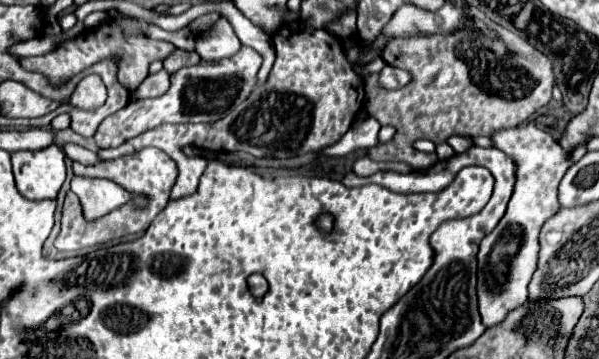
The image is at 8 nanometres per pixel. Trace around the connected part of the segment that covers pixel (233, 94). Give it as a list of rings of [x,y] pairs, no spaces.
[[[243,45],[229,59],[199,61],[193,67],[183,67],[171,75],[171,87],[165,95],[155,99],[131,101],[121,111],[103,119],[95,133],[95,141],[101,149],[107,149],[107,147],[119,147],[121,143],[161,123],[215,123],[249,97],[249,93],[257,85],[259,69],[261,69],[261,55],[247,45]]]

